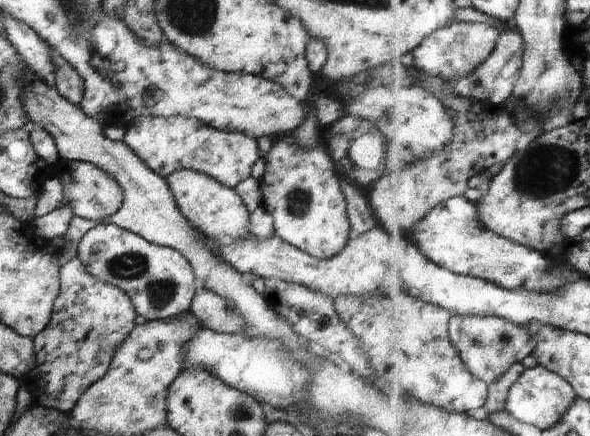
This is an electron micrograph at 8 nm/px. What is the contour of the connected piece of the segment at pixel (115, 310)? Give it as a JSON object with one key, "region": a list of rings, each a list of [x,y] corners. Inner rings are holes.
{"region":[[[77,255],[61,266],[59,283],[61,289],[57,299],[53,301],[51,319],[47,327],[33,339],[35,367],[23,378],[22,383],[31,394],[34,405],[43,405],[62,413],[70,413],[85,390],[107,373],[115,351],[121,347],[121,343],[129,337],[129,333],[136,326],[135,319],[138,314],[126,293],[117,286],[103,283],[101,279],[89,275]]]}

